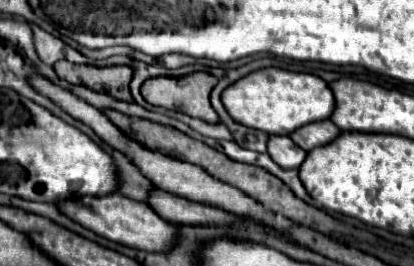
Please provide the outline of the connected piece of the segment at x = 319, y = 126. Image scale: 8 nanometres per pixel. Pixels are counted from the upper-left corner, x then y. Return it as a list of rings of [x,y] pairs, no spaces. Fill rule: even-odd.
[[[317,121],[311,125],[305,125],[305,129],[297,129],[291,139],[305,151],[311,151],[315,147],[329,145],[333,139],[337,139],[341,129],[333,125],[333,121]]]

